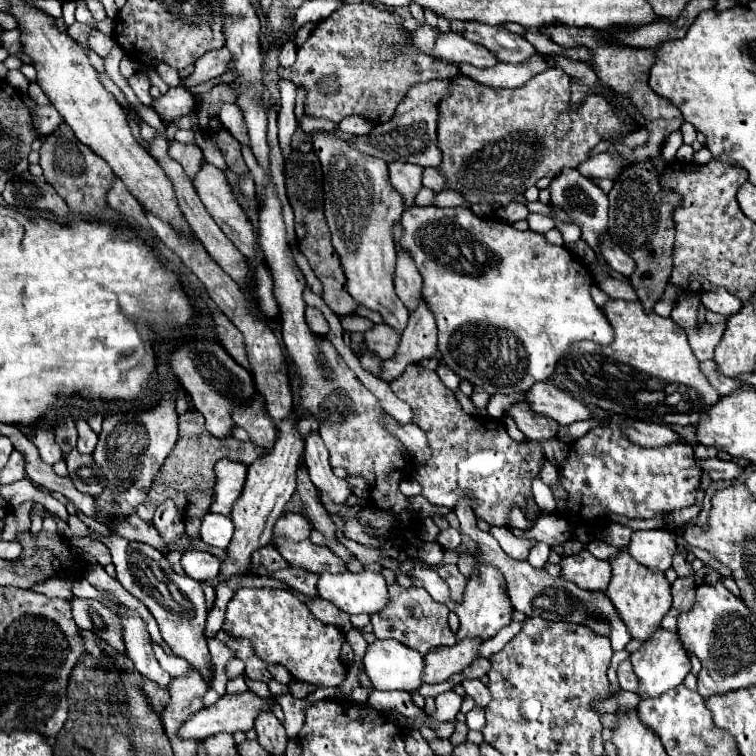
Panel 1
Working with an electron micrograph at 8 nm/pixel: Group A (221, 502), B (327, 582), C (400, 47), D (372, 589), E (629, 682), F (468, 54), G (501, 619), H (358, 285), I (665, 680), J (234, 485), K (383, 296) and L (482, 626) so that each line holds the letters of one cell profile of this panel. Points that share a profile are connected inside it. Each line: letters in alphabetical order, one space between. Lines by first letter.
A J
B D
C
E
F
G L
H K
I

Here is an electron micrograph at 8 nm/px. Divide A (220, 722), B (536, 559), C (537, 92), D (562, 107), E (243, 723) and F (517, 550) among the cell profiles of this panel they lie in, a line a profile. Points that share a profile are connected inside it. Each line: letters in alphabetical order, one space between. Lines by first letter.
A E
B
C D
F

